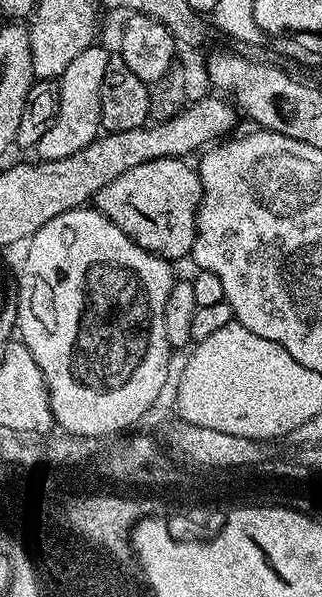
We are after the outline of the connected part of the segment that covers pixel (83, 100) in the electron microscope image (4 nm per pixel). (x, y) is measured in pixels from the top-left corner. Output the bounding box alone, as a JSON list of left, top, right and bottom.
[36,44,111,161]

